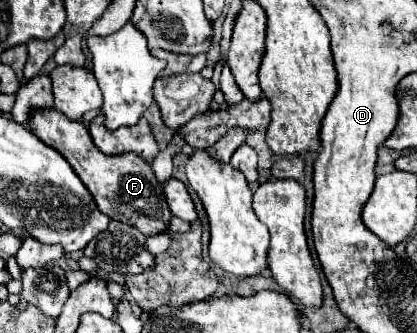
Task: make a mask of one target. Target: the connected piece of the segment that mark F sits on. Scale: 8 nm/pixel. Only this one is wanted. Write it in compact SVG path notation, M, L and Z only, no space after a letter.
M39 108L33 110L29 116L29 128L31 132L45 142L47 146L55 148L77 172L81 182L87 186L87 190L93 194L97 208L109 216L109 210L113 210L113 218L127 222L135 226L139 232L145 236L155 236L163 234L169 228L171 212L165 202L163 186L157 182L151 166L137 154L117 154L117 156L107 156L103 154L91 140L91 134L85 124L73 122L65 118L55 108Z

